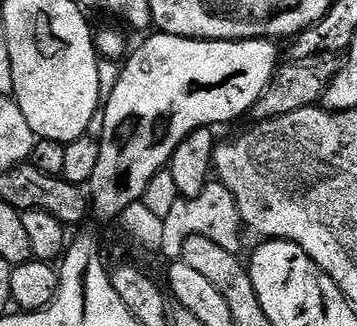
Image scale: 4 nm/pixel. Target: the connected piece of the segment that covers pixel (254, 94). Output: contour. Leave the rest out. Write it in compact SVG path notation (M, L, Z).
M159 32L153 35L127 55L128 63L123 63L118 82L102 106L105 127L98 139L98 165L94 168L94 176L86 183L91 209L100 218L119 219L128 206L143 199L146 184L150 184L156 173L165 167L170 176L174 176L180 195L206 188L214 174L212 153L217 148L218 138L210 131L200 129L216 126L219 122L232 122L243 114L245 117L272 81L280 62L277 45L269 39L213 42Z

